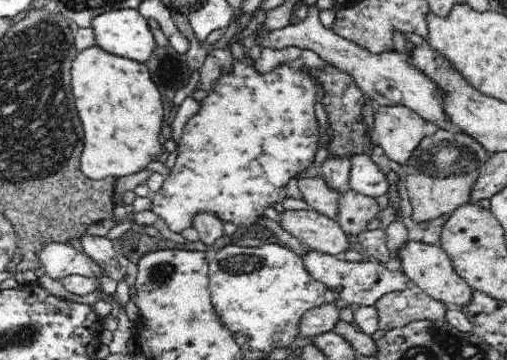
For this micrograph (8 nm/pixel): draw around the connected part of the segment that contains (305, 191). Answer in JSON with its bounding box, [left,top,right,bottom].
[296,174,343,221]

